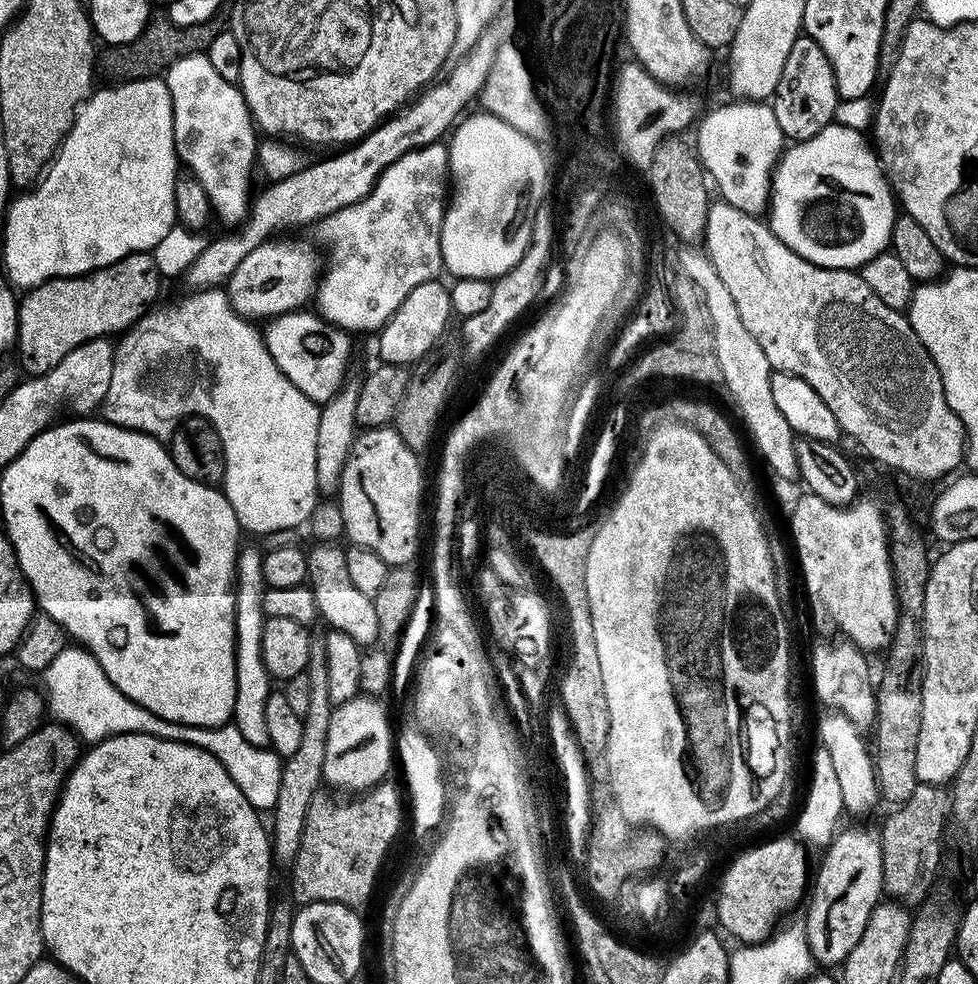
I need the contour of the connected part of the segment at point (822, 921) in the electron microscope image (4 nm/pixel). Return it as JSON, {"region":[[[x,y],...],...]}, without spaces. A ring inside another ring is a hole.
{"region":[[[844,828],[832,837],[831,844],[823,849],[824,861],[820,869],[815,869],[814,884],[817,884],[816,893],[807,901],[808,920],[806,919],[806,931],[808,933],[808,945],[812,951],[812,959],[817,965],[836,964],[843,965],[845,958],[854,950],[858,938],[862,938],[862,930],[866,930],[866,922],[870,922],[870,914],[881,903],[884,883],[882,882],[882,846],[880,845],[880,833],[873,828]]]}

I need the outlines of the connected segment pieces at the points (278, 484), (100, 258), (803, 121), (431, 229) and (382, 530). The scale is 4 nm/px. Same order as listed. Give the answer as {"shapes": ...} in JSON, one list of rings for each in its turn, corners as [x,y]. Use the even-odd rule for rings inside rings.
{"shapes":[[[[223,287],[206,288],[192,296],[169,308],[153,307],[119,337],[110,374],[110,390],[106,390],[102,405],[103,419],[120,428],[145,432],[148,436],[171,438],[180,427],[180,421],[187,416],[205,416],[216,427],[224,447],[226,470],[222,491],[240,519],[241,529],[245,533],[257,532],[260,536],[276,532],[266,542],[268,548],[295,544],[298,537],[284,531],[299,524],[307,525],[318,503],[316,447],[320,408],[287,380],[286,374],[268,353],[261,329],[232,310]],[[203,324],[216,324],[216,340],[220,344],[204,344],[203,338],[196,336],[192,328],[200,328]]],[[[145,75],[143,78],[125,79],[125,84],[116,84],[113,88],[97,87],[92,95],[80,106],[72,129],[64,135],[60,149],[53,156],[51,164],[31,188],[21,191],[20,197],[9,203],[8,211],[3,213],[4,220],[4,268],[8,283],[16,290],[37,288],[47,280],[59,276],[84,276],[95,268],[105,268],[135,252],[152,252],[158,242],[178,224],[176,207],[174,206],[174,186],[178,175],[178,157],[174,142],[174,110],[168,89],[168,81],[155,75]]],[[[801,34],[790,49],[781,81],[778,82],[776,93],[770,100],[774,118],[778,118],[778,126],[782,126],[789,141],[809,140],[811,136],[818,134],[835,121],[835,108],[840,102],[830,58],[826,58],[818,42]]],[[[444,142],[427,144],[424,148],[416,148],[413,152],[407,152],[402,158],[398,158],[398,162],[394,162],[380,175],[378,182],[372,187],[372,192],[366,194],[366,198],[362,198],[358,202],[354,202],[334,214],[316,221],[314,225],[316,236],[328,247],[328,264],[326,260],[326,267],[323,269],[318,281],[314,297],[314,305],[316,304],[314,308],[321,319],[336,328],[345,330],[349,334],[372,331],[372,333],[375,333],[384,327],[384,323],[398,310],[398,306],[402,306],[402,302],[406,302],[406,298],[410,294],[410,290],[414,290],[414,286],[422,286],[422,282],[430,282],[437,279],[441,275],[439,272],[442,272],[444,268],[444,259],[442,258],[442,222],[444,221],[444,213],[446,211],[446,197],[449,195],[449,192],[448,144]]],[[[395,427],[369,428],[357,435],[342,472],[338,503],[345,537],[355,547],[378,554],[389,566],[411,565],[420,548],[420,491],[424,488],[420,460]]]]}

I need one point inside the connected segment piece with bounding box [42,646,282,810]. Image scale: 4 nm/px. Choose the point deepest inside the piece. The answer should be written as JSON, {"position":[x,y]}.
{"position":[78,695]}

